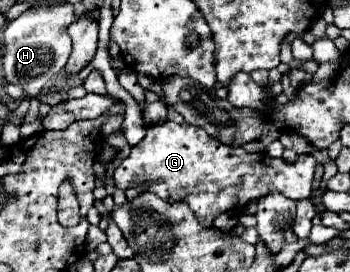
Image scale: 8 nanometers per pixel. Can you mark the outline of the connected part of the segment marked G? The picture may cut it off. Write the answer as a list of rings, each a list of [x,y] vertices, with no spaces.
[[[166,121],[162,125],[148,127],[146,137],[132,147],[130,155],[116,167],[114,179],[120,189],[128,189],[130,179],[138,177],[138,183],[150,183],[152,193],[172,201],[184,199],[202,223],[212,221],[228,211],[244,207],[252,199],[260,199],[270,191],[278,191],[288,199],[308,199],[312,195],[316,161],[312,155],[300,155],[296,163],[274,159],[260,153],[246,153],[242,147],[224,145],[200,127]]]

